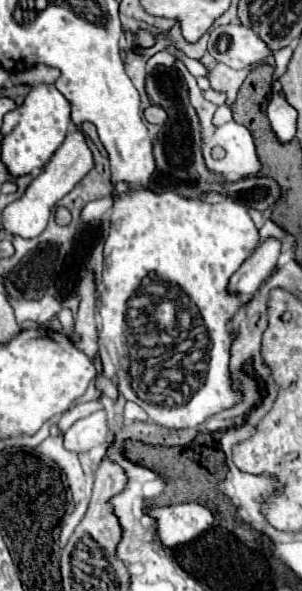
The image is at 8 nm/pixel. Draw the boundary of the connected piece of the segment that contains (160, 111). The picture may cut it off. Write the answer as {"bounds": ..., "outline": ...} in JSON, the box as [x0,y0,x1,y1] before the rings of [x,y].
{"bounds":[144,106,168,124],"outline":[[[150,106],[150,108],[146,108],[144,110],[144,116],[146,116],[146,120],[148,122],[152,122],[152,124],[164,124],[166,122],[166,118],[168,118],[168,114],[166,114],[166,110],[162,108],[162,106]]]}

